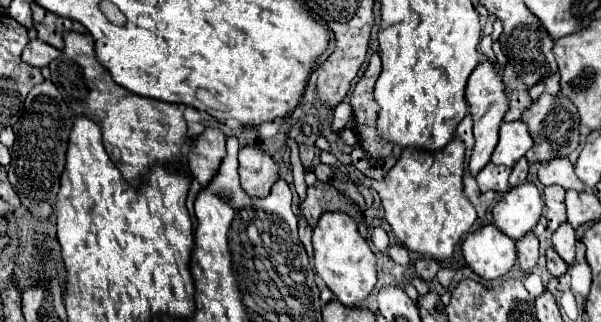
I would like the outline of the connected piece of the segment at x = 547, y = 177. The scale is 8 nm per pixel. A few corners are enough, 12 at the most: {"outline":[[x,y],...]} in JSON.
{"outline":[[567,158],[541,164],[537,176],[543,186],[585,190]]}

